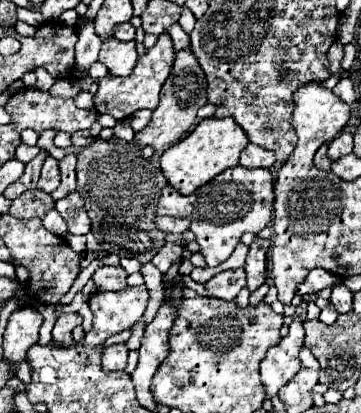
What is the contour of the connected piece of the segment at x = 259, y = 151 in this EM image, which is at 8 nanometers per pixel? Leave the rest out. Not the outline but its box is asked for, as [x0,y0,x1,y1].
[240,144,276,168]

